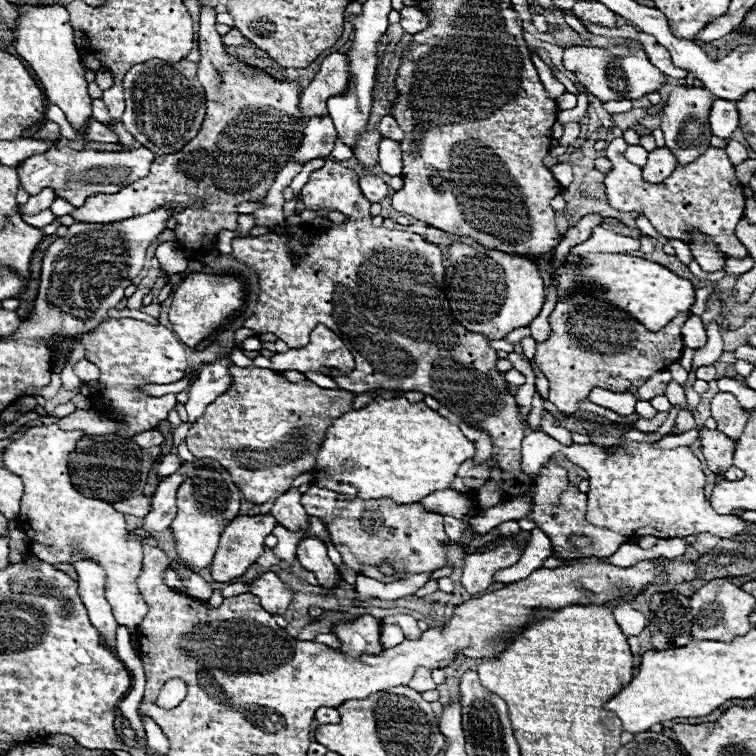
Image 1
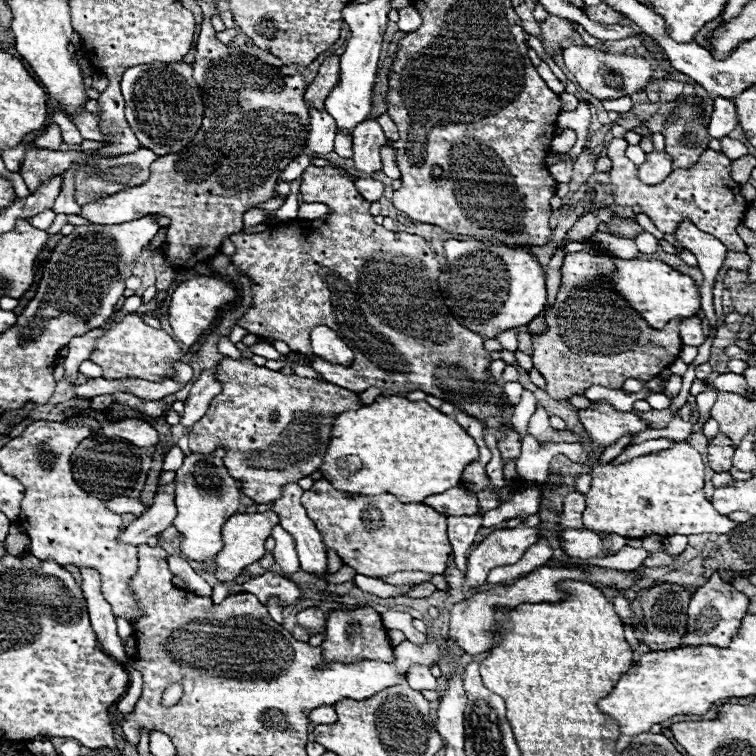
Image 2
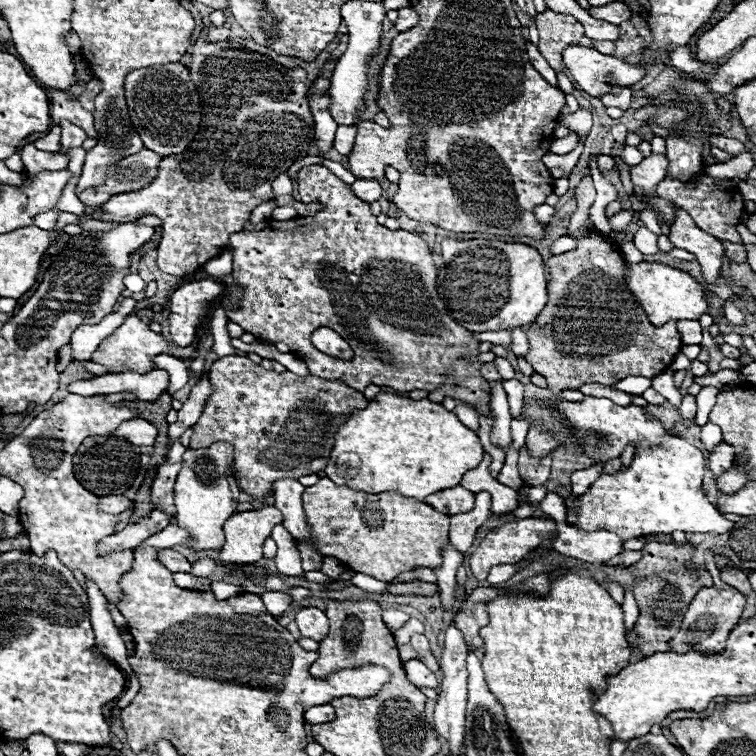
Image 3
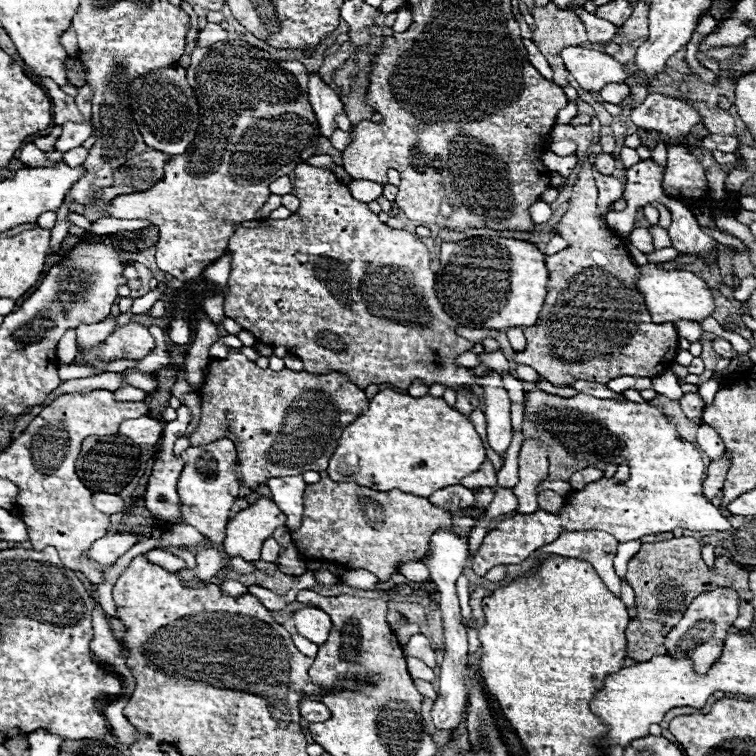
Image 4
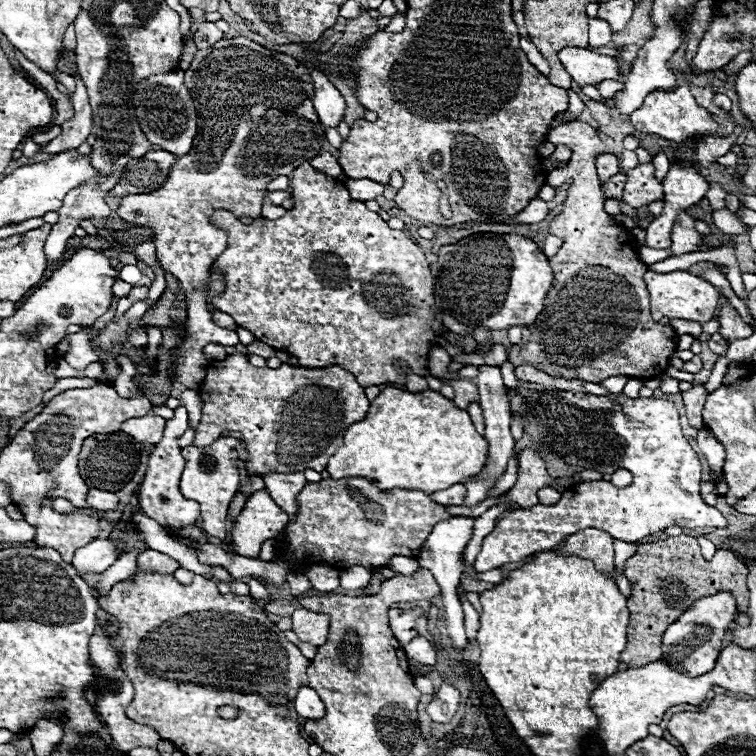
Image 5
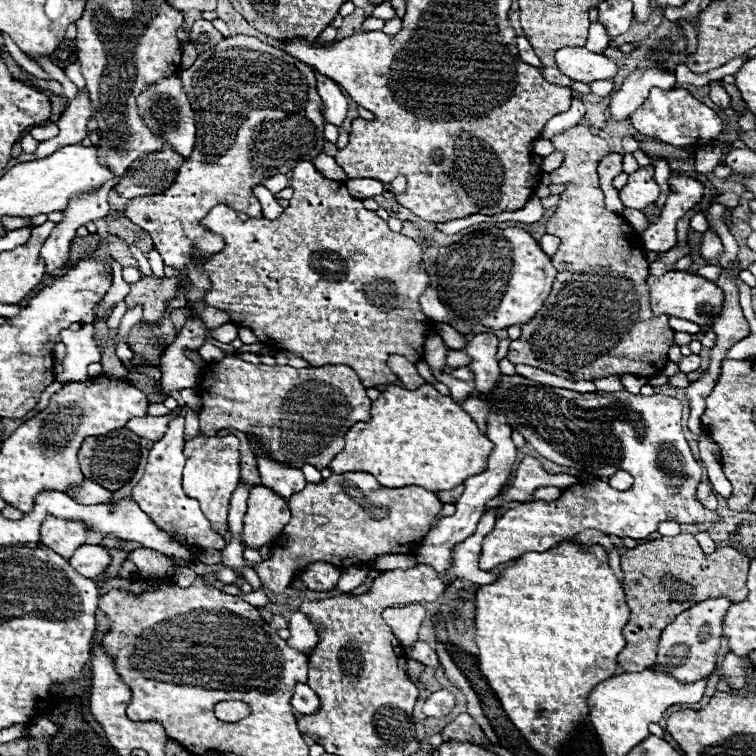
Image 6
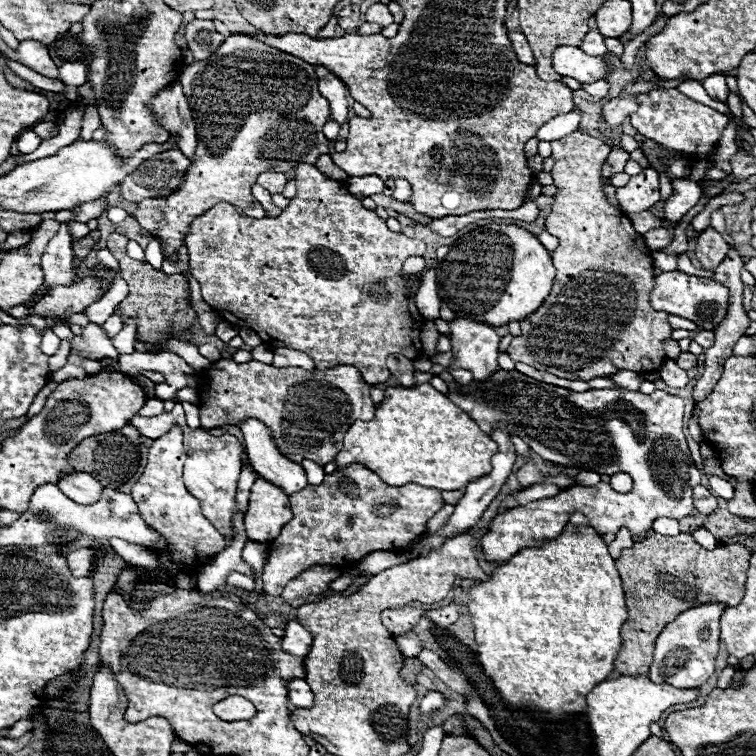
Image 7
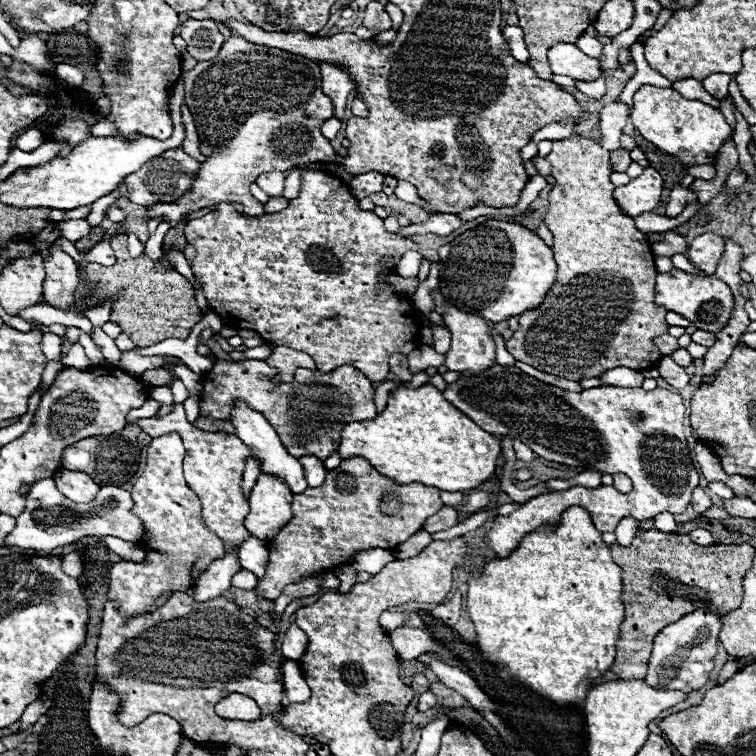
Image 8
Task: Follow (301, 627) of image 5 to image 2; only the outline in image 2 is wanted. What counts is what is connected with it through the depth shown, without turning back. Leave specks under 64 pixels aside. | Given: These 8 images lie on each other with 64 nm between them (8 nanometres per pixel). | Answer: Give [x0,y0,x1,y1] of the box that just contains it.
[296,608,326,634]

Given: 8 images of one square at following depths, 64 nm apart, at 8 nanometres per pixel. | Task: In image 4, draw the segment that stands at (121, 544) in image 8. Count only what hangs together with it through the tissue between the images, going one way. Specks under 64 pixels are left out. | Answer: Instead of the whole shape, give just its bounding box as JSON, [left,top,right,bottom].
[146,550,186,572]

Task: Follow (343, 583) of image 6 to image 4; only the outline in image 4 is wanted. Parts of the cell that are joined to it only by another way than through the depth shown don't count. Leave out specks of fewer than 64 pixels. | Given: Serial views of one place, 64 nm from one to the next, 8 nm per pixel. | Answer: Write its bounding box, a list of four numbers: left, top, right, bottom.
[342,569,378,590]

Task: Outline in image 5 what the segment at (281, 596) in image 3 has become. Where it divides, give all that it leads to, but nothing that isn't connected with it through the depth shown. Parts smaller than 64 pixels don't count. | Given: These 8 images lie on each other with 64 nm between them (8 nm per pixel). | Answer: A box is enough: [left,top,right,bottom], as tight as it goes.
[248,578,270,600]

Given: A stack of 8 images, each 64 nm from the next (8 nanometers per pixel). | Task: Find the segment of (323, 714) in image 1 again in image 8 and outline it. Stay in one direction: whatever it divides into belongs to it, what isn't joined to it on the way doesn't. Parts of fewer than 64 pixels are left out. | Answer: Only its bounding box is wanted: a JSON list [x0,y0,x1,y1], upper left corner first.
[282,660,310,704]

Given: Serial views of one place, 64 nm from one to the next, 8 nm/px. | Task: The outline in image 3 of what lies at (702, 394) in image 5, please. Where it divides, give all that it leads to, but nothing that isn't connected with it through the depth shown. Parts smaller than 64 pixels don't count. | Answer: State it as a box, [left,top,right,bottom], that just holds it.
[680,394,696,416]

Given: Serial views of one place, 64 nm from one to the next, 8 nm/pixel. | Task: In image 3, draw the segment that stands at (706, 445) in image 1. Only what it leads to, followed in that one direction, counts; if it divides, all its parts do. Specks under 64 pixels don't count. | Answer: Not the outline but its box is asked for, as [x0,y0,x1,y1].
[708,442,734,478]

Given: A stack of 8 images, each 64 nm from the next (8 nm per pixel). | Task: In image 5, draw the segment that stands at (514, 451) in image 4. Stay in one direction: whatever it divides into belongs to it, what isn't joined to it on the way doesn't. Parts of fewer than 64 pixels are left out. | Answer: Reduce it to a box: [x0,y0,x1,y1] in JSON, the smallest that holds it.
[490,456,518,496]

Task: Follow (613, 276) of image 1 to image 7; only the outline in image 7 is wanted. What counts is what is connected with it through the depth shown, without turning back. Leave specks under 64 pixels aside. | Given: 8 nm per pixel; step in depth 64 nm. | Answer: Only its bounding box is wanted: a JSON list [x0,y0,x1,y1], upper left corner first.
[650,272,728,330]

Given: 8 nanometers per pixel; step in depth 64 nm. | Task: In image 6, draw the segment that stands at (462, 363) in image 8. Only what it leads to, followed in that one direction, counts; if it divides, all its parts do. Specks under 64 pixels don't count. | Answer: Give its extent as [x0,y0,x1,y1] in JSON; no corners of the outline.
[462,332,500,394]

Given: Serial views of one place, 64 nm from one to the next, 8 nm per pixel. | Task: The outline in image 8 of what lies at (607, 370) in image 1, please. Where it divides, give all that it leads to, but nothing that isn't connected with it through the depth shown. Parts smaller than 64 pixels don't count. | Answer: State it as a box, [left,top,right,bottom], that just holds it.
[506,136,666,382]

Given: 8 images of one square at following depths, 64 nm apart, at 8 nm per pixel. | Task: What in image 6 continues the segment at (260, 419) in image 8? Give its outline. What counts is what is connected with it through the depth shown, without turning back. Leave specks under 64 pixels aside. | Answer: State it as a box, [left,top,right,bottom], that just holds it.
[250,440,306,500]

